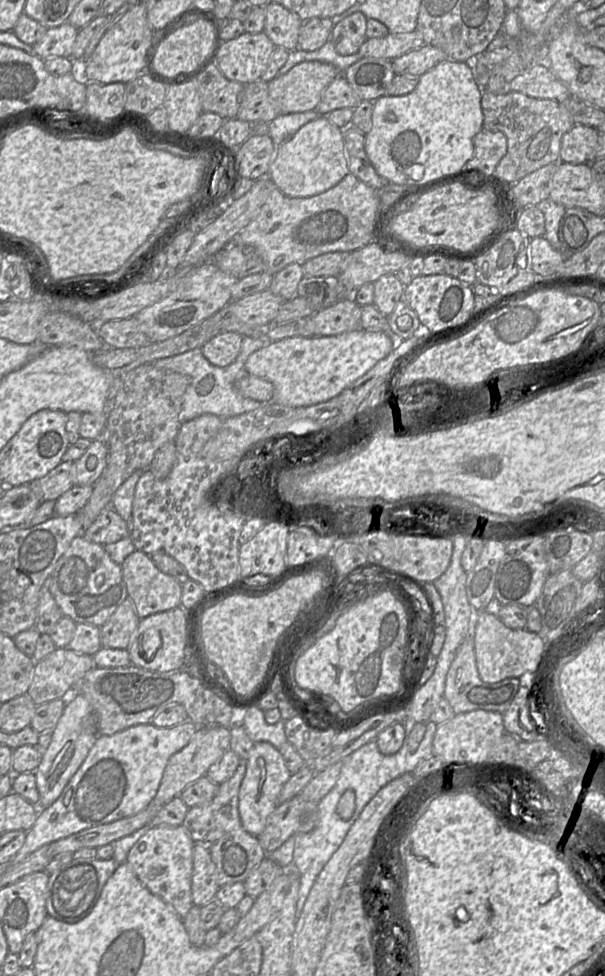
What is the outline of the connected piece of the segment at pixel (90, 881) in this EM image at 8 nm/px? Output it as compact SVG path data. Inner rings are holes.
M114 858L73 859L49 874L46 889L47 915L69 924L77 923L85 918L92 911L105 883L118 865Z

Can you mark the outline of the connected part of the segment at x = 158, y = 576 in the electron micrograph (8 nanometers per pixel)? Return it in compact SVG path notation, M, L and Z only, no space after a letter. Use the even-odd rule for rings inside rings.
M135 550L121 564L128 598L133 602L139 619L181 606L182 584L173 576L160 571L150 555Z

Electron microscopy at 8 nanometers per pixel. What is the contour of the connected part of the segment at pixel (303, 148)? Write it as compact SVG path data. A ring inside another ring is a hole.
M319 115L276 147L268 177L289 197L309 197L335 186L348 173L343 130L330 122L326 115Z

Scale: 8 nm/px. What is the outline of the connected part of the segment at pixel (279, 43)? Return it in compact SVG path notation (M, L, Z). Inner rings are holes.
M278 3L265 6L265 25L263 32L273 42L275 47L287 51L298 48L298 37L303 25L300 17Z

